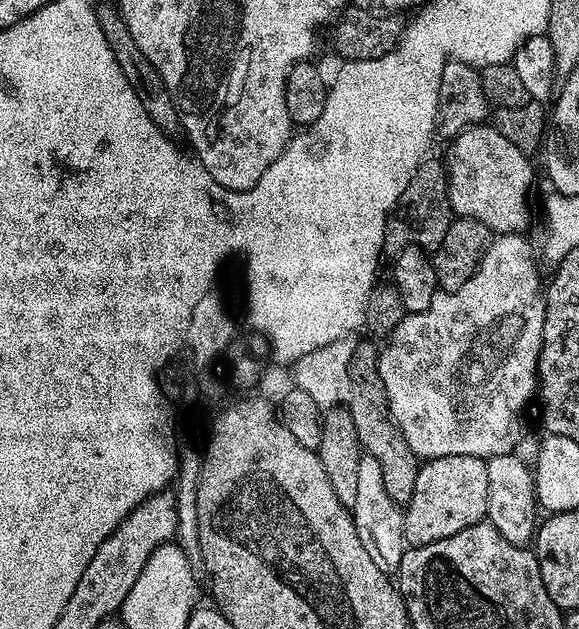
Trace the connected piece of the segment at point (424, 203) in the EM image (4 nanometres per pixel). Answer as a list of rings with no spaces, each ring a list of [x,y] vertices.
[[[432,159],[421,161],[399,196],[395,208],[388,215],[387,226],[384,228],[384,249],[387,255],[399,255],[408,247],[434,250],[452,225],[454,213],[448,196],[447,167],[441,161],[439,163]]]

